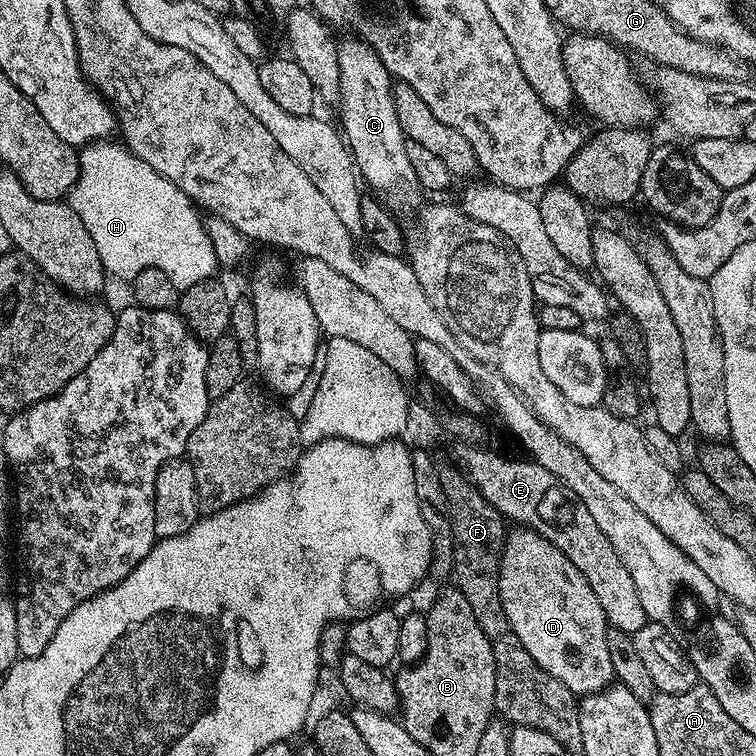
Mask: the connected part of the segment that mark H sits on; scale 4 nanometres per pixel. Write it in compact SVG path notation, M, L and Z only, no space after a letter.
M93 142L79 149L80 173L70 193L72 209L78 218L82 218L82 226L90 230L90 238L94 238L94 246L98 246L98 258L102 258L105 273L130 282L142 270L157 268L181 290L213 279L218 271L216 255L202 216L200 220L197 205L186 193L178 190L174 182L158 174L154 166L142 162L142 158L128 151L123 143L112 143Z

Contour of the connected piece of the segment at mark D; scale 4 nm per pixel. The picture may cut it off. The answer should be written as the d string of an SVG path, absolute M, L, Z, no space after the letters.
M516 526L513 529L505 535L500 555L498 594L518 642L522 642L526 654L530 654L546 674L558 678L558 682L562 682L562 686L570 689L577 698L600 692L614 680L608 645L610 625L602 610L602 602L598 602L594 590L590 590L590 582L586 582L582 570L578 570L578 566L574 566L558 546L539 536L533 528Z

